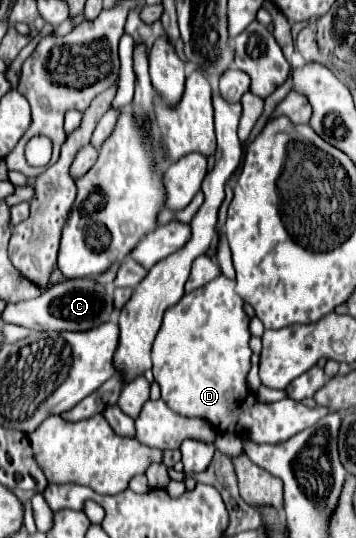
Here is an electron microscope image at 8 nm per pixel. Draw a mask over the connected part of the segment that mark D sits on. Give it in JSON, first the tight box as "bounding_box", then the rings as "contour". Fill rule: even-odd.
{"bounding_box":[152,274,330,444],"contour":[[[220,274],[216,280],[204,284],[202,288],[196,288],[196,290],[184,294],[176,306],[170,306],[164,312],[162,328],[158,330],[158,336],[152,346],[154,380],[160,384],[162,400],[168,404],[168,408],[172,408],[174,412],[178,412],[182,416],[204,418],[220,432],[234,432],[234,434],[246,432],[250,440],[260,442],[260,444],[262,442],[268,442],[268,444],[284,442],[284,440],[292,438],[294,434],[298,434],[300,430],[316,424],[330,410],[324,406],[308,408],[302,402],[296,402],[290,398],[284,398],[284,400],[272,402],[272,404],[262,404],[248,390],[246,374],[250,370],[250,356],[252,356],[252,350],[248,346],[250,318],[244,314],[244,310],[242,310],[244,302],[240,300],[240,296],[236,296],[234,286],[236,286],[234,280],[228,280]]]}

